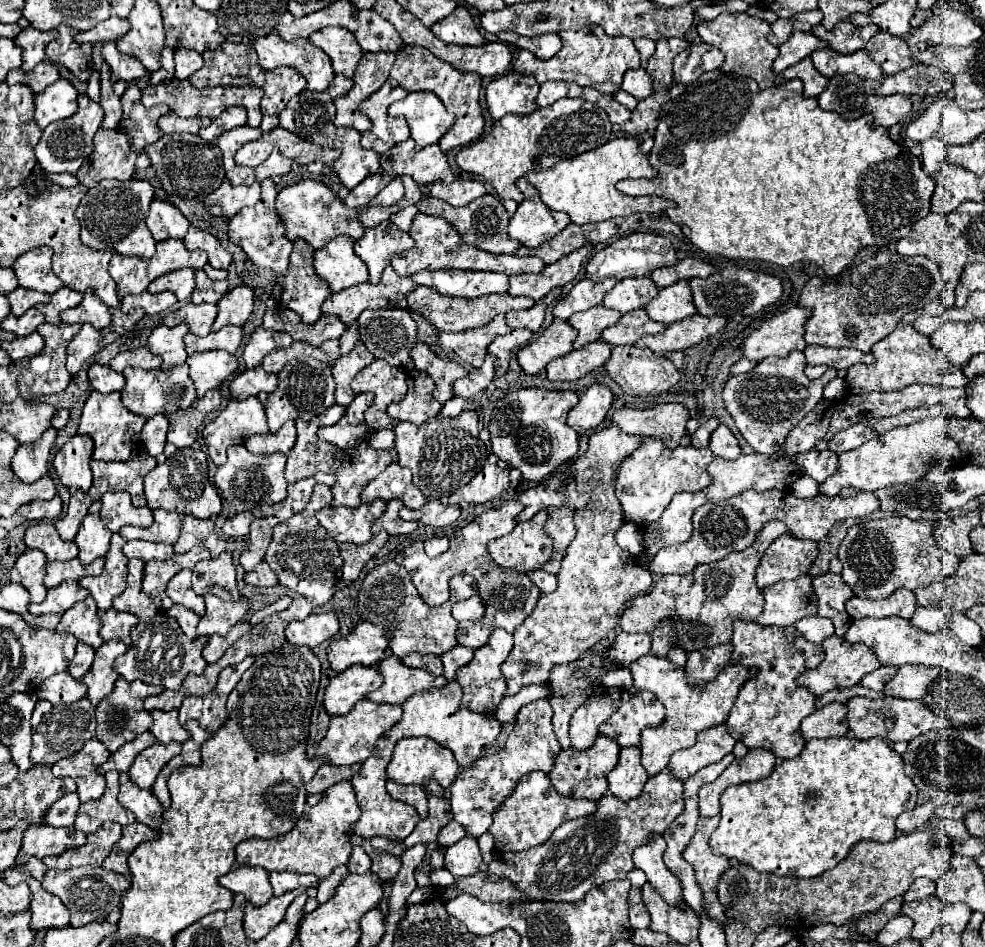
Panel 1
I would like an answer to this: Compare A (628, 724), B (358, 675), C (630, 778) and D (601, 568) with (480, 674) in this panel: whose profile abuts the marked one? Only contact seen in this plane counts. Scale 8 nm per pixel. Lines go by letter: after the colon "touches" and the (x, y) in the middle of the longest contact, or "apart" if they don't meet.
A: apart
B: apart
C: apart
D: touches (502, 662)

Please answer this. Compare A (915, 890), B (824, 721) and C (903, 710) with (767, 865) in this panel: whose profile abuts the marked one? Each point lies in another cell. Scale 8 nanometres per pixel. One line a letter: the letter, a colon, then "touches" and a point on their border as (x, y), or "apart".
A: apart
B: touches (827, 737)
C: touches (870, 738)

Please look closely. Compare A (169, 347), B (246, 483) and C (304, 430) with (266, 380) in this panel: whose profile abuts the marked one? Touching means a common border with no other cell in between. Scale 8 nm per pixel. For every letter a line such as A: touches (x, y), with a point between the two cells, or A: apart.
A: apart
B: apart
C: apart

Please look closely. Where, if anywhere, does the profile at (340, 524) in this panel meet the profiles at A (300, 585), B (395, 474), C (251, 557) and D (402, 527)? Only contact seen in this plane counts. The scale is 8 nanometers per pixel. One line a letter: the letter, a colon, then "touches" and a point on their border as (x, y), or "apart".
A: touches (325, 527)
B: touches (373, 501)
C: apart
D: touches (378, 518)

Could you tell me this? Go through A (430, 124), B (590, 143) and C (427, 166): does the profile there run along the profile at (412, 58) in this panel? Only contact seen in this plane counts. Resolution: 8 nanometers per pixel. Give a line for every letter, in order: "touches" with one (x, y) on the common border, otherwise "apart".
A: touches (443, 106)
B: touches (473, 141)
C: touches (440, 147)

